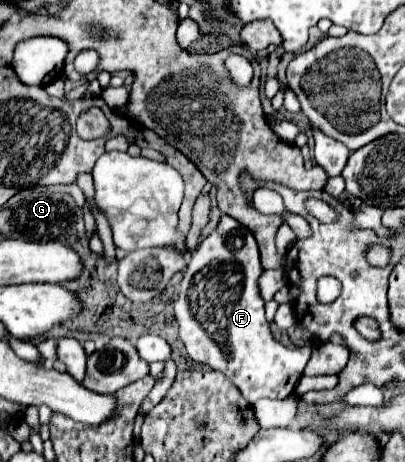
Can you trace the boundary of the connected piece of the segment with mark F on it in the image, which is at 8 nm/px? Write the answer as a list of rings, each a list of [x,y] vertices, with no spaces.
[[[221,215],[219,225],[191,253],[191,261],[175,291],[177,297],[173,299],[175,319],[179,323],[179,339],[183,341],[187,355],[193,361],[207,363],[211,369],[225,373],[251,405],[261,397],[287,399],[295,391],[295,385],[301,379],[301,373],[313,351],[309,343],[291,351],[273,339],[269,323],[265,319],[265,301],[257,287],[257,279],[261,277],[261,273],[263,267],[259,261],[259,247],[253,233],[233,217]]]

